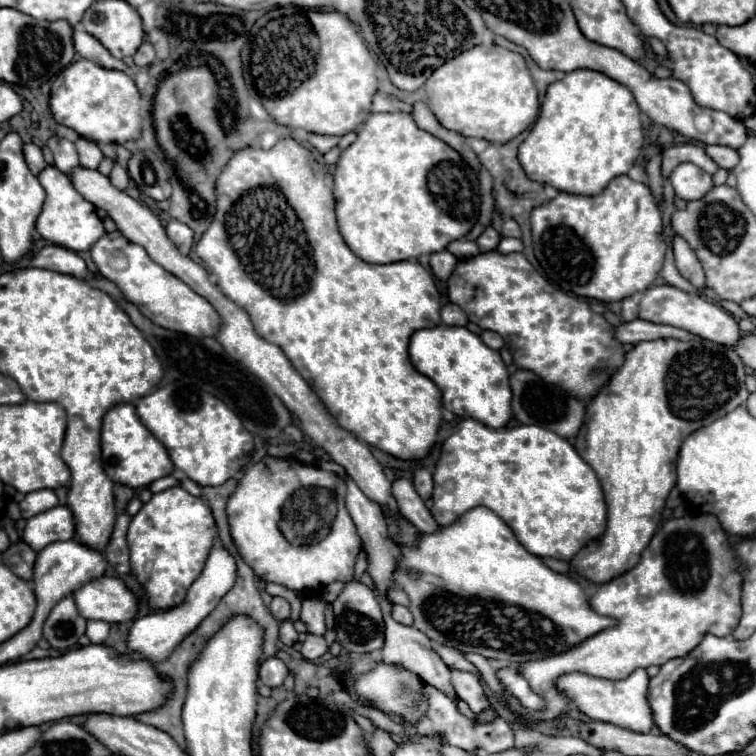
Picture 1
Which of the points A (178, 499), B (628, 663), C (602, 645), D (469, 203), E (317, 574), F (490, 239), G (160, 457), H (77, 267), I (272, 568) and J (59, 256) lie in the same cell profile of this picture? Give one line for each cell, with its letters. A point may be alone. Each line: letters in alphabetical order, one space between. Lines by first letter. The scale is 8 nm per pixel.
A
B C
D
E I
F
G
H J

